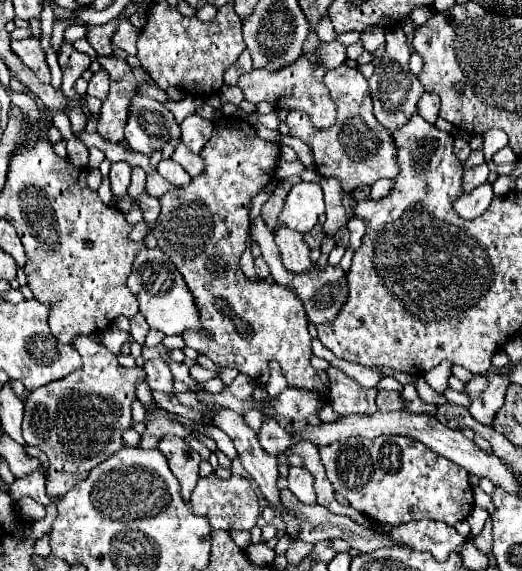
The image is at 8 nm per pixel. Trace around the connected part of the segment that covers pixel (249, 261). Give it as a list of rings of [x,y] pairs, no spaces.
[[[248,240],[248,248],[246,248],[246,250],[244,250],[244,254],[242,254],[240,266],[242,266],[242,272],[246,274],[246,278],[260,280],[260,278],[256,278],[256,272],[254,272],[254,258],[252,258],[252,254],[250,254],[250,240]]]

